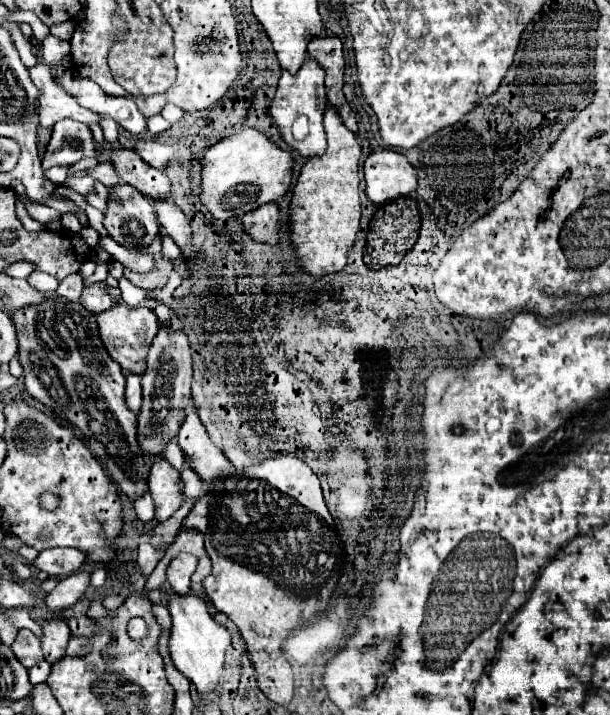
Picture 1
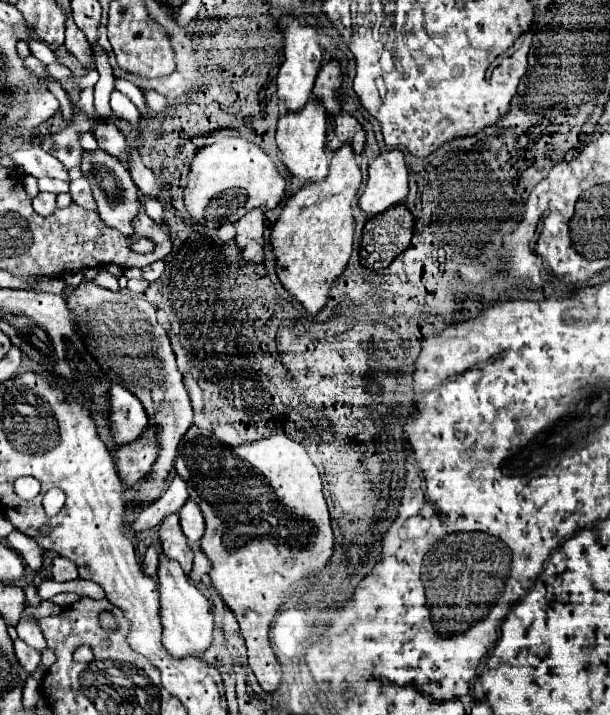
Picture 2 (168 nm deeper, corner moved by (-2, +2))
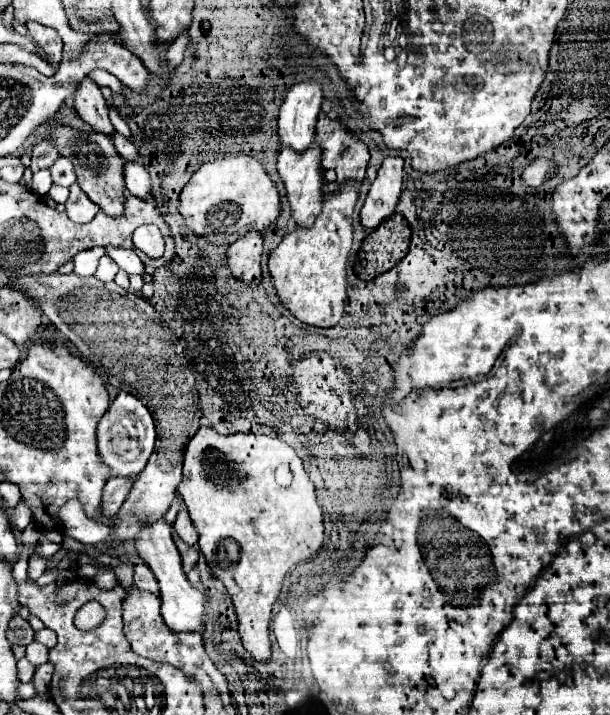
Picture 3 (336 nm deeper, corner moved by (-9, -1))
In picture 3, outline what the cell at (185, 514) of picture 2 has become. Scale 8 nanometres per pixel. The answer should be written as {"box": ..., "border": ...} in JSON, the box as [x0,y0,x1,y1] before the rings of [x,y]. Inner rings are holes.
{"box":[174,509,198,545],"border":[[[182,509],[178,513],[178,517],[174,521],[174,529],[178,531],[178,535],[180,535],[180,539],[184,543],[188,543],[188,545],[196,545],[198,543],[198,531],[196,531],[196,527],[194,527],[194,523],[192,523],[192,519],[190,519],[186,509]]]}

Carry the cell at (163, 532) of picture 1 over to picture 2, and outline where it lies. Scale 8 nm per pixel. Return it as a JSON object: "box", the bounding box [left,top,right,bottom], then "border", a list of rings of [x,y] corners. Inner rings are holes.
{"box":[141,546,159,578],"border":[[[151,546],[143,558],[141,572],[145,572],[145,576],[149,576],[149,578],[155,578],[157,576],[157,562],[159,562],[159,552],[155,546]]]}

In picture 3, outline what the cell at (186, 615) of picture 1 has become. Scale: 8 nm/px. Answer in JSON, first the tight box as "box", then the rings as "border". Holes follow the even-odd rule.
{"box":[136,519,206,633],"border":[[[164,519],[152,523],[152,527],[144,529],[140,533],[140,537],[136,537],[136,549],[138,549],[138,555],[148,563],[148,567],[152,569],[152,573],[158,579],[160,599],[162,599],[160,611],[162,611],[162,617],[164,617],[164,623],[168,625],[168,629],[174,633],[202,633],[206,595],[202,591],[198,591],[196,587],[192,587],[190,581],[186,579],[186,573],[182,571],[180,553],[172,539],[172,525],[166,523]]]}

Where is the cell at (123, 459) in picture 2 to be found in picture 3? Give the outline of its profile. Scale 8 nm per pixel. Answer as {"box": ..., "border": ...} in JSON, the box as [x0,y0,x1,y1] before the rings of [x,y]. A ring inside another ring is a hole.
{"box":[104,477,134,517],"border":[[[110,477],[104,487],[104,515],[114,517],[122,503],[126,501],[130,489],[134,485],[134,479],[130,477]]]}

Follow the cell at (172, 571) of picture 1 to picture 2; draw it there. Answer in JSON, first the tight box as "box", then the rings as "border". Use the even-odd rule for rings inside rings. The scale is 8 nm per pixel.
{"box":[159,514,193,574],"border":[[[171,514],[163,520],[161,528],[159,528],[159,538],[161,538],[161,546],[163,546],[163,552],[177,560],[183,568],[185,574],[189,574],[191,570],[191,564],[193,564],[193,552],[191,548],[187,546],[187,540],[181,532],[181,526],[179,526],[179,520],[177,520],[177,514]]]}

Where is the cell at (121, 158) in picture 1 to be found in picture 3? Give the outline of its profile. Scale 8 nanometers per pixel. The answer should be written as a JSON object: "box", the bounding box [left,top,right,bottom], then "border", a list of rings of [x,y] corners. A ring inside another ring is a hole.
{"box":[74,77,116,137],"border":[[[84,77],[76,95],[74,95],[74,107],[78,111],[78,115],[88,123],[92,125],[94,131],[98,133],[104,133],[108,137],[114,137],[116,135],[116,129],[112,127],[110,119],[108,119],[108,105],[106,105],[106,99],[102,97],[102,91],[100,87]]]}

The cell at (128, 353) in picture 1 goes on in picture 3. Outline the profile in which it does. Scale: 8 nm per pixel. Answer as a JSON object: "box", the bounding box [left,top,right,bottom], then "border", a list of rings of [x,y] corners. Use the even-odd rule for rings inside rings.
{"box":[10,273,200,541],"border":[[[74,273],[68,275],[28,275],[24,279],[10,279],[14,287],[26,291],[30,297],[40,301],[40,309],[46,313],[46,317],[58,327],[58,331],[74,343],[74,347],[80,351],[80,355],[100,373],[108,377],[108,383],[112,383],[116,389],[124,389],[132,395],[136,395],[148,411],[152,411],[154,423],[156,423],[156,447],[150,455],[144,471],[138,475],[128,499],[120,507],[118,515],[112,519],[112,527],[116,531],[116,541],[128,541],[136,539],[140,531],[158,519],[164,517],[168,511],[176,489],[182,481],[182,459],[188,441],[194,437],[194,433],[200,429],[200,405],[198,405],[198,391],[194,375],[188,367],[188,361],[184,357],[182,345],[178,341],[164,341],[162,333],[156,333],[156,309],[142,297],[118,287],[114,281],[102,283],[96,277],[78,277]]]}

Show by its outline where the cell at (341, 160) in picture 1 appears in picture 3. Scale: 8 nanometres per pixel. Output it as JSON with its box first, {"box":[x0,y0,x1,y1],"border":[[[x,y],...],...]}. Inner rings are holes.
{"box":[268,181,358,327],"border":[[[346,181],[340,191],[328,195],[322,213],[316,217],[312,227],[296,227],[286,233],[280,245],[270,253],[268,269],[280,297],[280,303],[290,309],[302,323],[316,327],[338,325],[346,299],[346,263],[352,249],[352,213],[358,199],[356,181]]]}

